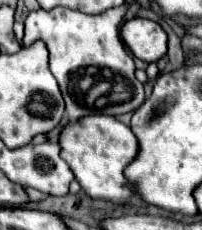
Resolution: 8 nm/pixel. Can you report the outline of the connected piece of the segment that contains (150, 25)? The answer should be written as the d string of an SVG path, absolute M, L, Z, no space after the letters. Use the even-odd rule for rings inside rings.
M132 18L122 26L120 34L132 54L144 62L158 62L166 54L166 32L158 22Z

